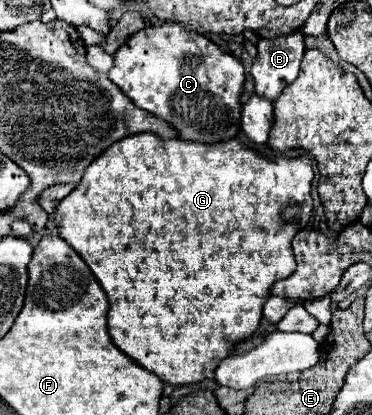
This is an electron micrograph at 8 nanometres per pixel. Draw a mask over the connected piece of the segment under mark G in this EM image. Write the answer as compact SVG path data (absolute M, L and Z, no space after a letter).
M142 133L130 135L130 139L120 139L118 143L114 143L114 147L110 147L110 151L104 151L98 159L94 159L94 163L90 163L90 167L84 171L80 185L58 203L54 221L60 237L70 243L72 249L86 261L86 265L92 269L98 283L108 295L108 301L112 305L112 309L108 311L108 333L112 337L112 343L138 365L156 373L164 383L194 385L204 379L214 379L218 363L226 359L226 355L230 355L232 347L240 341L246 341L258 329L262 307L270 297L270 287L276 281L286 279L290 271L296 269L290 243L298 229L304 229L310 219L313 207L313 198L310 195L312 179L314 171L310 157L264 157L238 139L206 145L180 139L164 141L156 135Z

